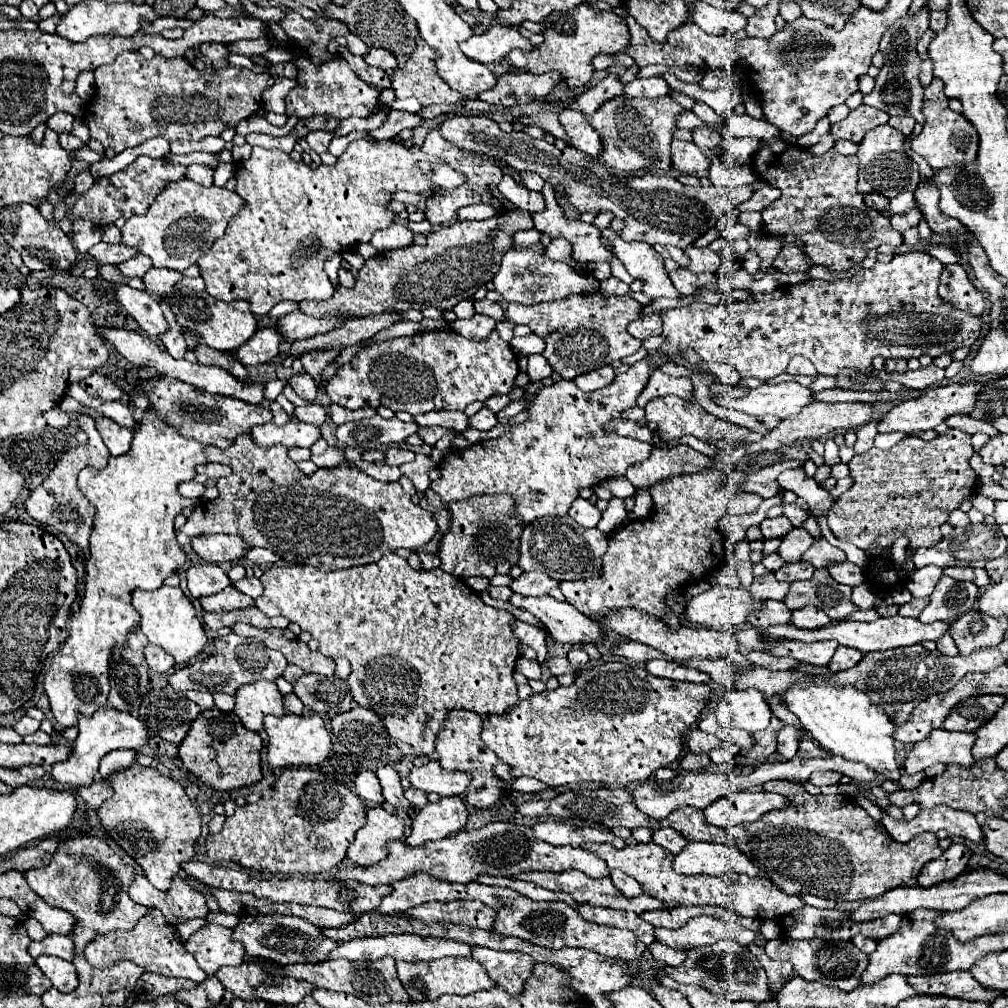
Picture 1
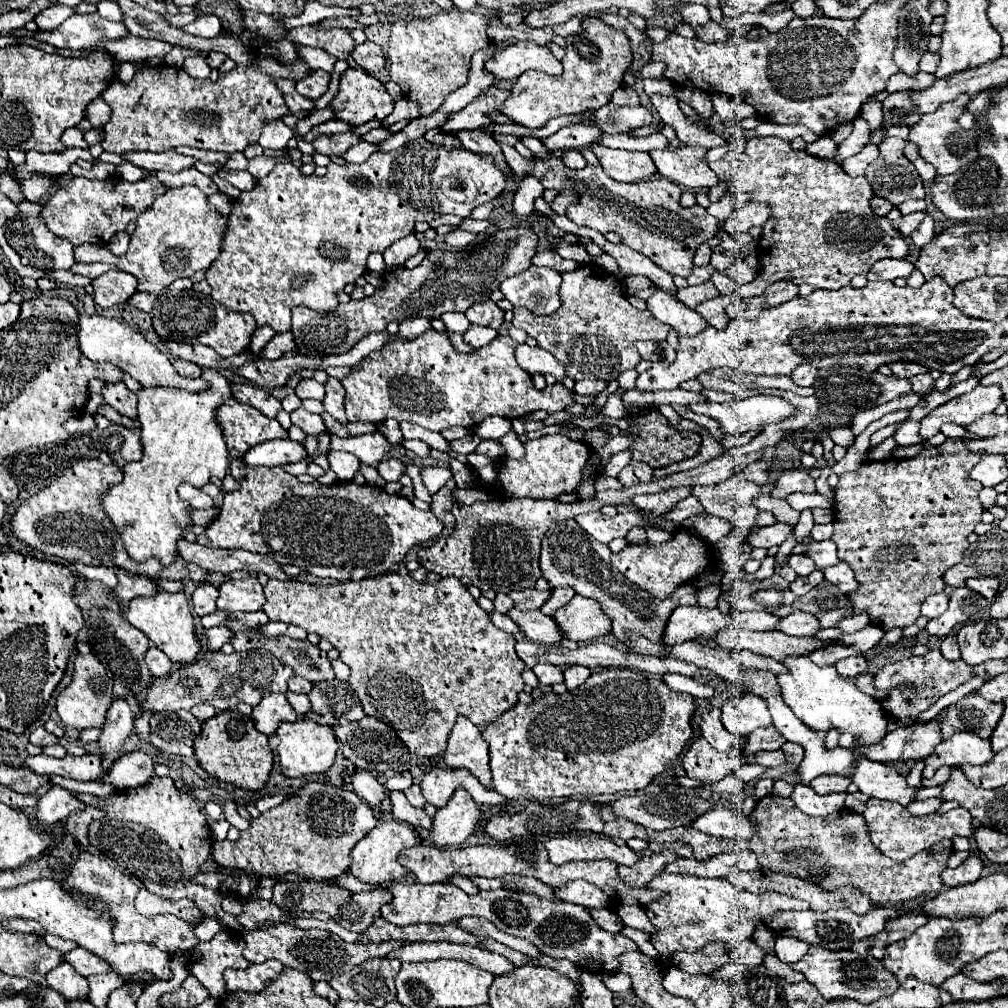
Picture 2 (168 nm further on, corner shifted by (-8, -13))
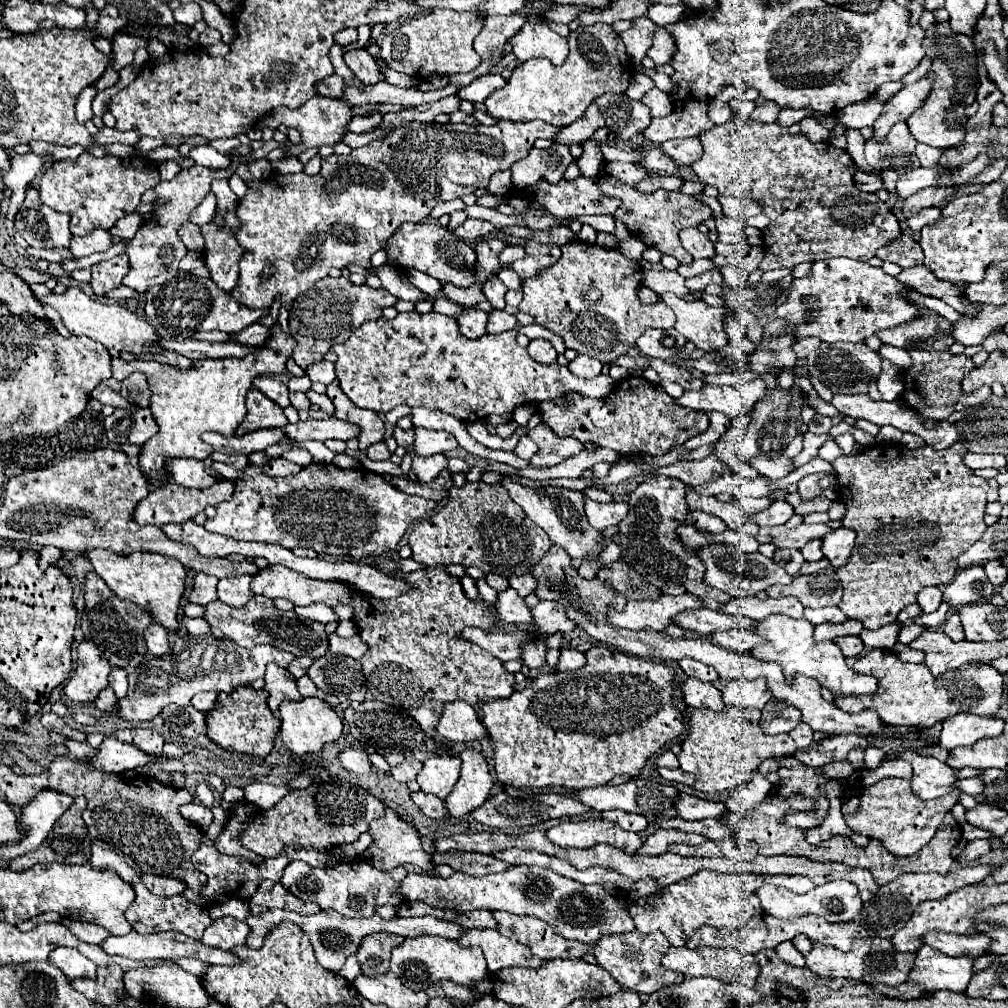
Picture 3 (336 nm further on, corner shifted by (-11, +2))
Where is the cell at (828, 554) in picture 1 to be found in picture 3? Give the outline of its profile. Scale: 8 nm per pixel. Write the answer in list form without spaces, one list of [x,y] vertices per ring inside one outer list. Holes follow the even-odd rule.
[[[798,525],[794,529],[782,527],[762,527],[756,535],[758,543],[772,543],[776,547],[796,547],[802,549],[812,539],[822,539],[828,531],[832,531],[828,525]]]

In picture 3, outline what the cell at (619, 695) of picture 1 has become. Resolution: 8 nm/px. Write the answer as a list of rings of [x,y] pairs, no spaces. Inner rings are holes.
[[[598,645],[586,651],[584,667],[570,673],[540,673],[528,687],[514,691],[510,697],[484,703],[482,723],[494,745],[496,777],[514,789],[584,789],[604,785],[616,775],[636,777],[648,757],[684,731],[684,721],[672,705],[672,679],[674,669],[664,663],[646,661]]]

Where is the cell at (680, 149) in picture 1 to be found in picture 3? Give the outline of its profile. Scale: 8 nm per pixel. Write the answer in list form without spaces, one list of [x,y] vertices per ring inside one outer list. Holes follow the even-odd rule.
[[[696,137],[664,141],[660,147],[662,147],[664,155],[668,155],[668,157],[672,157],[672,159],[676,161],[678,167],[692,165],[692,163],[698,161],[698,157],[702,155],[702,143],[696,141]]]

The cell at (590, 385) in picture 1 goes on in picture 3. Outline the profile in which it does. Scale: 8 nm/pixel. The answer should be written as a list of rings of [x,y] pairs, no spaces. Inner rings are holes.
[[[578,355],[574,361],[568,363],[568,369],[576,375],[576,377],[584,377],[584,379],[590,379],[590,377],[596,377],[600,375],[600,369],[602,369],[602,363],[588,357],[588,355]]]

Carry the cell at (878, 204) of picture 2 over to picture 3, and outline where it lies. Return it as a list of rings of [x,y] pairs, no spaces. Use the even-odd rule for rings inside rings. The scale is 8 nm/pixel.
[[[856,167],[856,175],[854,175],[856,187],[860,187],[860,191],[868,191],[868,193],[876,193],[878,189],[882,189],[882,179],[874,173],[866,173],[860,167]]]

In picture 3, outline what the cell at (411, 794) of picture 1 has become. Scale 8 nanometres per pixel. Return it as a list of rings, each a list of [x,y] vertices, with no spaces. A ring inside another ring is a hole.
[[[404,759],[400,765],[392,767],[390,773],[392,773],[392,777],[394,777],[396,781],[406,783],[406,781],[414,779],[420,769],[422,769],[422,763],[420,763],[420,761],[416,761],[416,759]]]

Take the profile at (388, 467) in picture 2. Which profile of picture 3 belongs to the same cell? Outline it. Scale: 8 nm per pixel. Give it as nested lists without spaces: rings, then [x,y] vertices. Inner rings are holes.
[[[380,441],[380,443],[376,443],[376,445],[370,445],[370,447],[366,449],[366,455],[368,455],[370,459],[374,459],[374,461],[390,459],[390,451],[386,449],[386,443],[384,443],[384,441]]]

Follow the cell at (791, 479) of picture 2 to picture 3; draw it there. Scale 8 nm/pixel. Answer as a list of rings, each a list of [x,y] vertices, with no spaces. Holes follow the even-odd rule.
[[[784,455],[780,457],[760,457],[760,459],[748,459],[748,465],[752,469],[756,469],[760,475],[768,477],[768,479],[780,479],[780,477],[786,477],[790,473],[790,467],[792,467],[792,461]]]

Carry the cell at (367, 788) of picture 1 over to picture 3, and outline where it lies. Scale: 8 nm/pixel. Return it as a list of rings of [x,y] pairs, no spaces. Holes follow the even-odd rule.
[[[344,749],[338,755],[340,765],[356,775],[368,775],[372,771],[372,765],[368,761],[368,755],[362,749]]]

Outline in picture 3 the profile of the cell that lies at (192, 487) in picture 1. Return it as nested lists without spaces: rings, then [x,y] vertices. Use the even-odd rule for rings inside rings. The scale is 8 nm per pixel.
[[[172,459],[166,465],[168,479],[194,489],[206,489],[208,485],[214,485],[214,479],[206,473],[204,463],[196,459]]]

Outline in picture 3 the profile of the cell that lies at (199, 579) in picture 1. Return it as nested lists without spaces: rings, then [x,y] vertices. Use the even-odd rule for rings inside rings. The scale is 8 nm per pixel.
[[[196,573],[196,575],[194,575],[194,583],[192,583],[192,591],[190,591],[190,595],[188,595],[188,601],[204,607],[204,605],[208,605],[210,601],[218,599],[218,597],[216,597],[216,583],[218,583],[216,577],[204,575],[204,573]]]

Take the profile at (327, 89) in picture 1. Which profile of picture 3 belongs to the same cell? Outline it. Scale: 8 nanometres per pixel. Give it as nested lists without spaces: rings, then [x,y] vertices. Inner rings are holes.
[[[352,49],[352,51],[344,53],[344,61],[362,83],[374,85],[378,81],[384,81],[374,57],[366,49]]]

